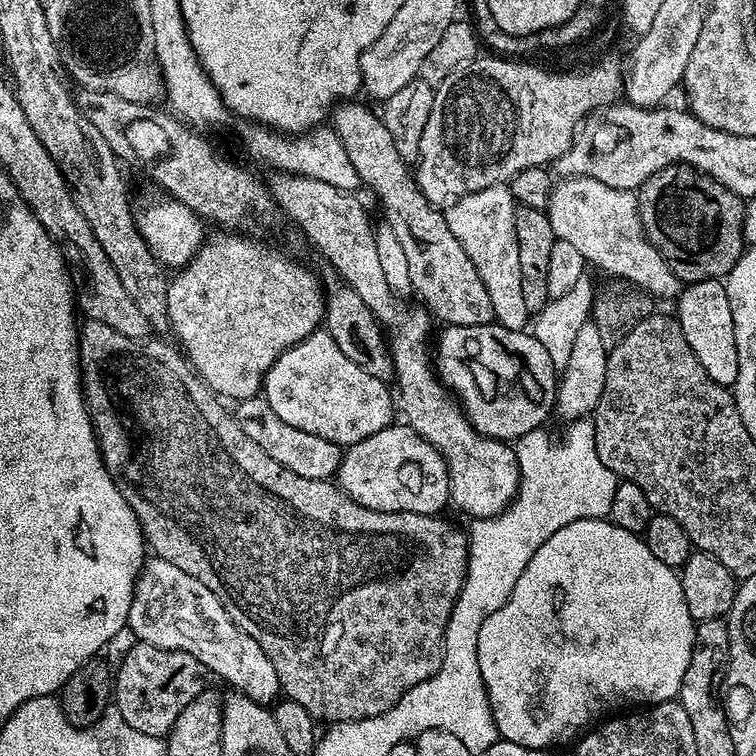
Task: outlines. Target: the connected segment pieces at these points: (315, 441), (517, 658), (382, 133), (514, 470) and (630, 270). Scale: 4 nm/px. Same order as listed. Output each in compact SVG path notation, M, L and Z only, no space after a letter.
M260 396L249 400L239 401L234 408L234 418L246 434L257 446L262 446L278 466L286 466L302 478L314 480L332 480L340 471L340 464L344 460L345 449L341 445L330 442L326 438L318 438L318 434L306 434L306 430L298 430L298 426L286 426L274 410Z
M608 518L570 522L552 534L542 546L538 546L526 570L522 570L522 578L518 578L506 606L494 610L494 614L490 614L486 622L482 622L482 630L478 630L478 670L482 670L482 682L488 695L488 705L496 723L497 733L518 746L547 749L548 744L556 744L559 740L575 741L593 722L599 721L613 710L627 709L624 708L627 704L651 706L675 701L680 694L686 666L690 666L696 626L697 621L693 620L690 609L686 606L686 594L682 594L682 582L677 569L658 562L658 558L650 554L648 545L637 533L622 530Z
M348 100L338 104L331 113L330 124L336 137L343 144L347 158L349 158L350 164L354 166L361 183L372 189L377 198L380 199L380 208L384 211L382 220L390 224L395 237L398 238L399 245L403 247L403 253L406 254L413 293L424 299L425 305L423 304L423 307L437 321L440 319L441 325L482 326L483 324L493 323L496 315L494 314L494 306L490 302L490 294L486 290L478 270L474 270L474 262L470 262L470 254L466 254L466 250L462 250L462 244L454 238L454 234L450 234L450 226L444 221L444 212L439 207L433 206L420 193L415 177L399 156L392 136L384 126L381 117L376 112L366 110L356 102L358 101Z
M420 310L417 316L402 317L392 332L392 340L390 336L394 384L400 387L398 408L404 411L403 419L408 427L427 444L435 446L448 465L451 503L453 500L468 518L485 520L504 511L520 489L516 449L511 443L476 432L464 415L463 407L446 391L434 368L424 368L424 364L420 364L420 356L430 350L428 331L432 328L431 323L429 313Z
M589 176L560 178L553 183L546 211L557 240L570 242L570 246L574 246L574 250L578 250L578 254L582 254L584 261L591 267L593 264L594 267L601 268L602 271L609 272L620 280L629 280L630 283L637 284L642 291L649 292L652 296L661 296L664 300L671 301L680 295L682 281L672 273L662 254L658 254L658 250L644 234L636 206L635 191L627 192L611 188Z

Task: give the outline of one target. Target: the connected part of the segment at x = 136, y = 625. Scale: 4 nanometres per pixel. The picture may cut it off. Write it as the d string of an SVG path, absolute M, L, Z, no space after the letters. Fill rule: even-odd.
M153 555L144 561L140 578L136 581L136 593L132 599L127 625L133 628L141 644L194 654L194 658L198 658L198 662L202 662L202 666L211 675L213 672L214 675L221 676L226 683L236 687L233 689L239 695L248 696L255 704L271 705L281 693L280 679L274 664L270 662L270 658L266 657L262 646L258 646L258 642L254 642L254 638L250 638L250 634L242 631L230 618L230 614L226 614L214 590L202 586L198 578L190 578L186 570L178 570L174 562L163 560L161 556Z

